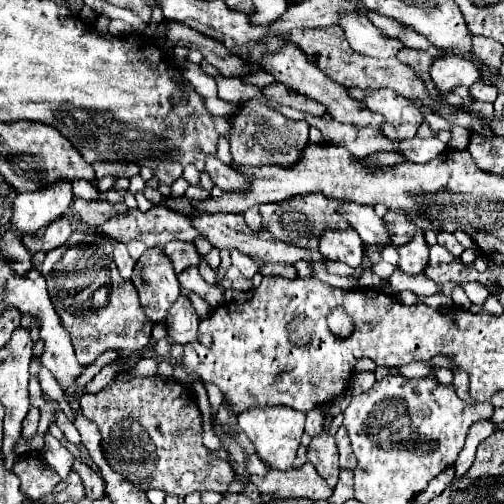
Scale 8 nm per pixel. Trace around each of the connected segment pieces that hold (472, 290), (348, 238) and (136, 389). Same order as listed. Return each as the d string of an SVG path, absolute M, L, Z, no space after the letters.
M477 282L465 284L463 290L465 290L465 294L469 296L469 300L471 300L473 304L483 304L483 302L489 298L489 292L487 292L481 284L477 284Z
M327 230L319 240L319 252L327 260L345 262L349 266L359 266L363 260L363 242L355 230Z
M173 376L113 380L101 392L85 394L81 408L83 416L99 426L111 468L145 492L149 488L159 488L175 496L205 490L227 492L235 480L231 462L203 446L201 410L195 392L187 390Z

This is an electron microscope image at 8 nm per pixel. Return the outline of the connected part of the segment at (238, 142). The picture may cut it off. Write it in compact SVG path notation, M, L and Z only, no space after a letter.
M249 100L239 104L239 110L235 116L231 116L233 128L231 128L231 154L235 164L239 166L293 166L299 162L303 148L309 144L309 124L305 120L289 120L277 110L271 110L269 106Z

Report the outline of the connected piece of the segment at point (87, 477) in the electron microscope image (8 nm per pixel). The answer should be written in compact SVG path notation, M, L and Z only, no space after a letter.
M75 460L73 470L83 478L83 484L85 484L89 500L101 500L101 498L105 498L105 482L103 482L103 478L99 478L87 464Z

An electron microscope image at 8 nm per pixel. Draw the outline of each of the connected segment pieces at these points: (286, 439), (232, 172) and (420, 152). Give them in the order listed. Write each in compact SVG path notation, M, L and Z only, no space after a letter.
M285 406L251 408L251 410L245 410L239 414L241 430L253 442L261 460L275 470L289 470L293 466L295 452L297 452L297 448L301 444L301 436L303 436L303 424L305 424L305 414L299 410L285 408Z
M207 156L205 160L207 172L213 180L213 184L225 192L247 192L251 188L249 180L241 176L235 168L225 166L217 156Z
M417 136L411 140L403 140L395 148L397 154L401 154L403 158L415 164L427 164L429 160L439 156L443 150L445 150L445 144L439 138L417 138Z

